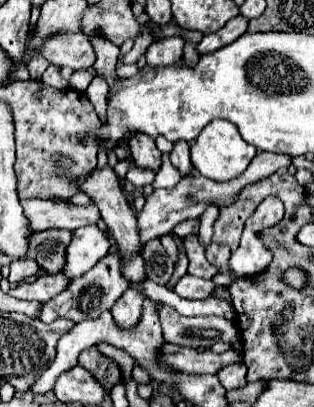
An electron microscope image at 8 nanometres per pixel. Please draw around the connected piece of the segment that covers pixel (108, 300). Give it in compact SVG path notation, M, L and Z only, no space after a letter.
M119 250L109 252L105 258L101 258L89 272L85 272L83 276L77 276L69 282L69 286L57 294L53 300L45 302L41 306L41 314L37 316L39 320L43 320L45 324L49 324L55 318L69 318L73 322L83 322L87 318L95 318L105 310L111 310L111 306L115 304L115 300L129 288L127 278L121 272L123 266L123 256Z

